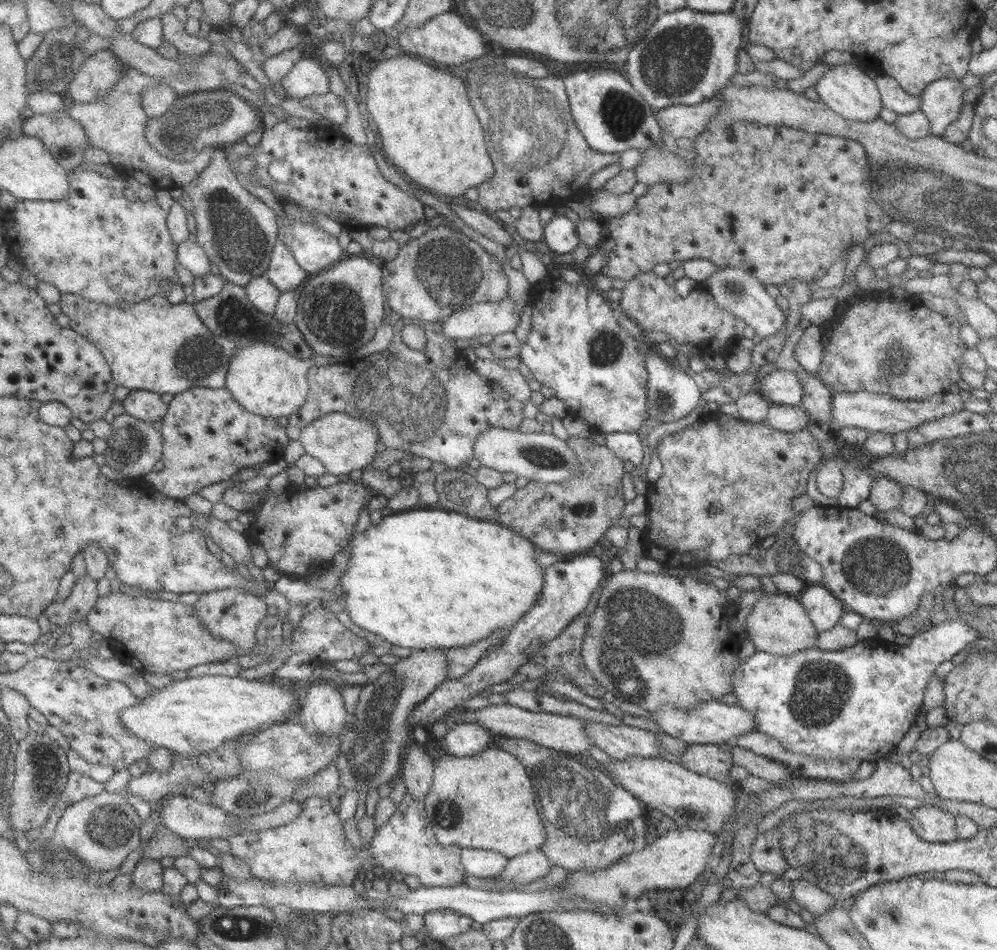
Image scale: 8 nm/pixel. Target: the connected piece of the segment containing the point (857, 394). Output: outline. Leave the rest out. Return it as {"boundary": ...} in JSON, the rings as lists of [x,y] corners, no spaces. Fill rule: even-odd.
{"boundary":[[[839,391],[832,394],[830,400],[831,423],[830,432],[834,433],[839,428],[860,428],[870,433],[885,432],[890,435],[899,431],[919,428],[920,424],[943,418],[947,414],[955,414],[963,410],[961,399],[955,393],[941,392],[925,398],[924,400],[899,402],[888,394],[875,394],[867,391]]]}

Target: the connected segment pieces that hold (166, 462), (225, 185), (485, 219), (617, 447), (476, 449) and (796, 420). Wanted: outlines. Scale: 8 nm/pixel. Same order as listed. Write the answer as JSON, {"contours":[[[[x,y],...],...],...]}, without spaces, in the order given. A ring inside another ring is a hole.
{"contours":[[[[193,387],[180,393],[173,394],[170,402],[166,403],[167,411],[161,421],[160,435],[162,469],[142,476],[155,490],[167,498],[181,500],[189,494],[197,493],[204,486],[214,482],[228,480],[237,474],[241,468],[251,467],[257,472],[265,464],[275,462],[282,457],[283,450],[289,442],[283,421],[250,414],[238,402],[233,400],[232,394],[225,388],[212,389]]],[[[224,148],[212,150],[209,165],[197,178],[197,185],[187,185],[196,222],[196,240],[205,254],[227,282],[245,287],[251,279],[262,276],[270,263],[272,248],[276,243],[278,224],[274,212],[239,185],[226,157]]],[[[451,204],[451,211],[453,211],[461,221],[467,224],[467,226],[476,230],[480,235],[502,244],[505,248],[513,244],[513,240],[509,233],[505,231],[503,227],[499,226],[497,222],[493,222],[489,216],[481,214],[481,210],[475,212],[475,210],[463,208],[463,206],[459,206],[459,204]]],[[[635,431],[607,433],[604,445],[617,458],[631,462],[634,467],[646,462],[646,448],[641,445],[641,440]]],[[[493,427],[477,434],[472,446],[472,458],[479,464],[501,473],[513,473],[545,484],[564,481],[579,472],[579,463],[573,451],[553,433],[522,433],[518,429]]],[[[771,404],[765,420],[773,430],[786,433],[801,430],[811,422],[801,404],[795,406]]]]}

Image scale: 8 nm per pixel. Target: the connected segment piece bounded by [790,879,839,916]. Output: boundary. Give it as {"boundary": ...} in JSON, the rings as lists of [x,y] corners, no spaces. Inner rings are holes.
{"boundary":[[[805,879],[790,880],[790,887],[791,899],[813,916],[823,914],[835,904],[839,904],[839,901],[833,899],[831,895],[817,889],[816,885]]]}

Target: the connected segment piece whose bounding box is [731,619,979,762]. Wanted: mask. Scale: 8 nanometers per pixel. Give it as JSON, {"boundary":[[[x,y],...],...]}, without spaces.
{"boundary":[[[959,619],[946,620],[938,625],[932,626],[921,630],[917,636],[913,636],[907,644],[895,644],[894,642],[882,641],[876,636],[873,638],[865,638],[865,640],[859,640],[855,642],[853,646],[845,648],[839,651],[823,651],[817,648],[809,648],[807,650],[801,650],[797,654],[789,654],[777,656],[773,654],[767,654],[767,652],[755,651],[753,656],[749,656],[740,663],[735,670],[735,674],[731,676],[731,685],[733,690],[731,694],[737,699],[736,705],[739,708],[752,714],[755,726],[759,732],[774,738],[781,744],[781,747],[791,753],[801,754],[809,759],[819,759],[821,761],[827,761],[835,757],[839,759],[858,759],[861,761],[879,761],[880,759],[886,760],[887,755],[895,751],[897,744],[899,744],[903,734],[909,730],[911,722],[915,722],[920,708],[922,708],[923,691],[925,691],[925,685],[927,685],[927,679],[931,682],[931,675],[934,674],[935,669],[939,664],[951,660],[951,658],[958,654],[965,646],[969,646],[973,641],[977,640],[977,633],[967,627],[967,623]]]}

